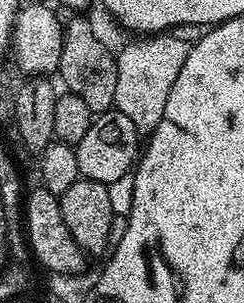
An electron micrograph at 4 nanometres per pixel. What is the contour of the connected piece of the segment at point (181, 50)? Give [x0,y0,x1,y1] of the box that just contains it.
[114,33,191,135]

